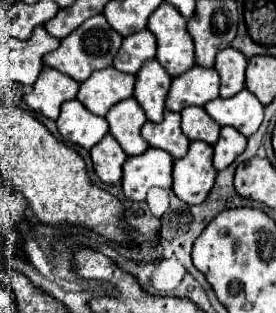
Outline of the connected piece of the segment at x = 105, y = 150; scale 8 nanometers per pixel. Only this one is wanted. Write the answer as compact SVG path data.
M110 133L106 135L104 141L100 141L100 145L90 149L90 155L92 155L94 171L102 179L102 183L112 185L122 179L122 165L128 155Z

